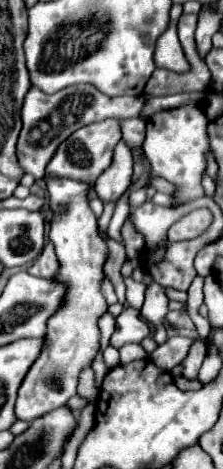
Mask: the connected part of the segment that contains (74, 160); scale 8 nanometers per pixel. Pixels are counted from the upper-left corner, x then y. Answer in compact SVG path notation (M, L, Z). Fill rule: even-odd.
M109 119L103 123L91 123L85 129L77 129L77 133L73 133L73 137L69 137L67 141L63 141L59 145L57 153L53 155L51 163L47 165L47 175L57 175L57 177L61 175L61 177L77 179L77 181L83 181L93 187L97 177L111 165L113 149L119 141L121 141L121 123L117 119Z

